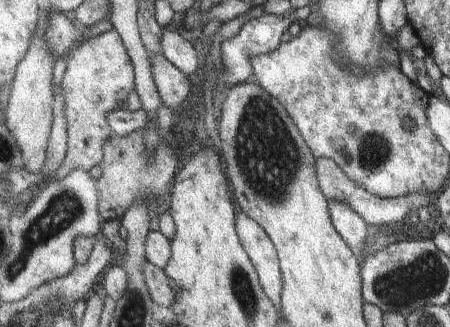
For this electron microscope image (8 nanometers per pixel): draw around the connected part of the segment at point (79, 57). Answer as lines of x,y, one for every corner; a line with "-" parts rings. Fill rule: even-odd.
112,29
78,46
69,57
62,87
67,97
69,152
57,179
64,179
74,169
90,171
101,165
106,157
107,141
116,135
109,118
116,110
126,109
127,99
137,89
135,65
121,33

